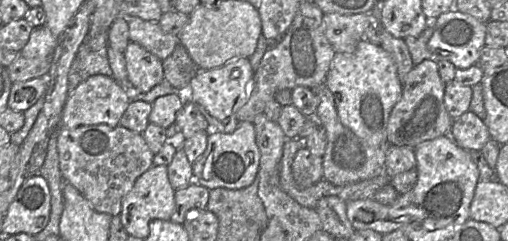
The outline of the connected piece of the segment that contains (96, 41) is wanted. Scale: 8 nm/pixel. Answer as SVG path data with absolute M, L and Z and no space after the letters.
M102 31L82 42L69 72L69 92L90 76L98 74L113 76L108 61L108 47L108 31Z

